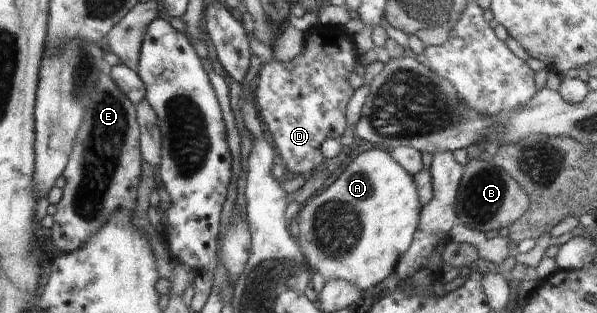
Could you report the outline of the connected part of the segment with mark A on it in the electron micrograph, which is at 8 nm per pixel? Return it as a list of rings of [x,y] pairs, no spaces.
[[[365,150],[353,158],[344,172],[326,190],[315,193],[302,204],[297,215],[296,241],[305,256],[304,260],[314,268],[319,284],[342,280],[365,291],[388,278],[398,258],[411,248],[415,233],[418,232],[422,208],[415,176],[390,151]]]

